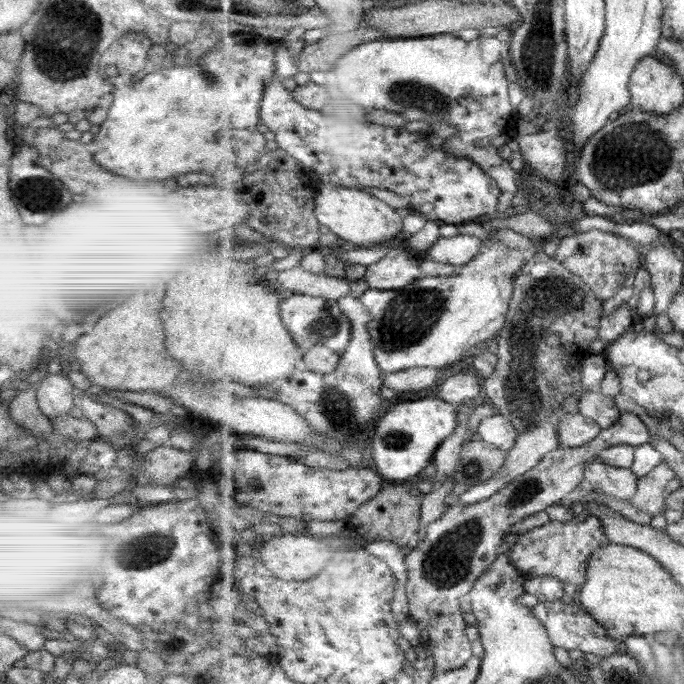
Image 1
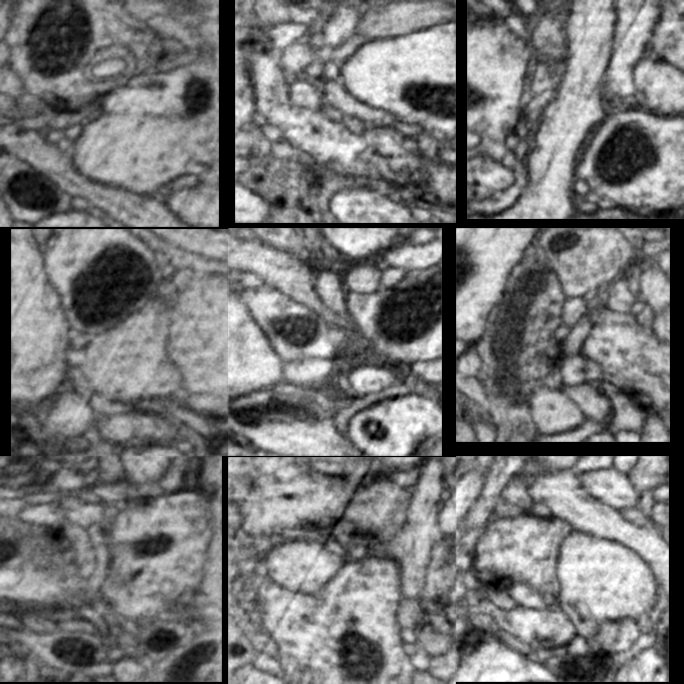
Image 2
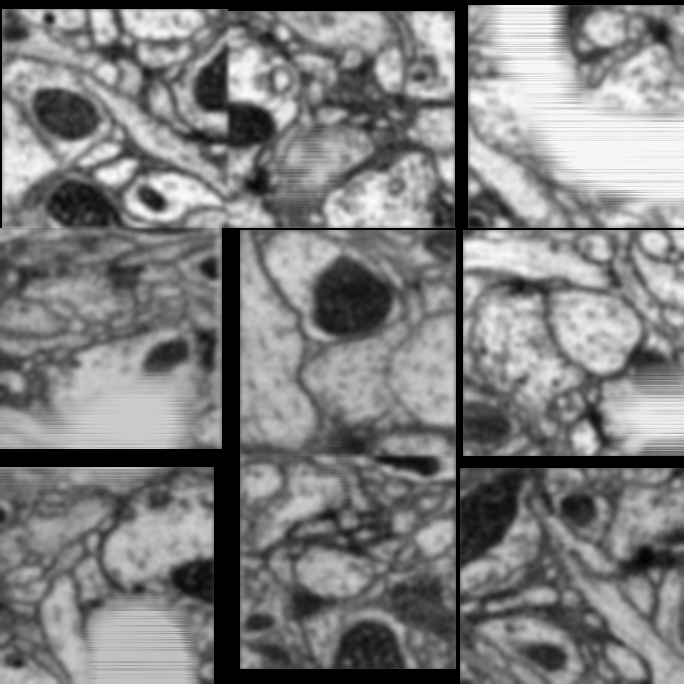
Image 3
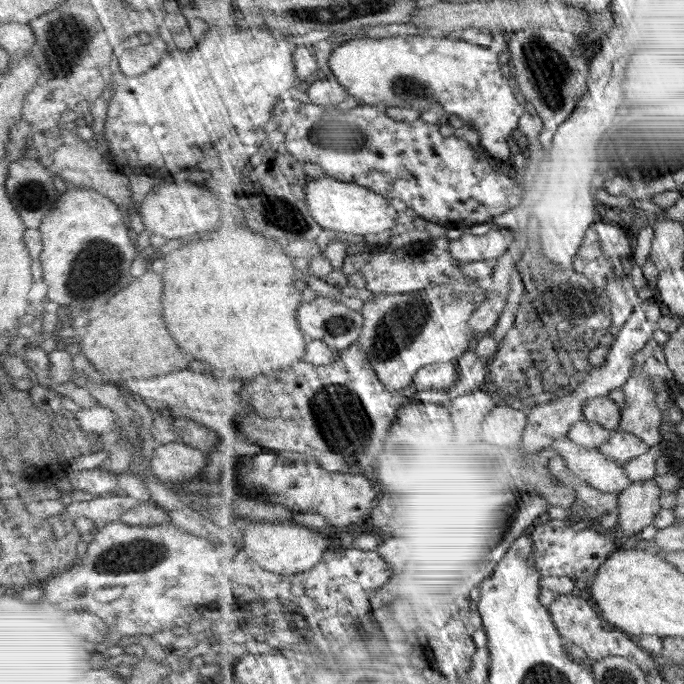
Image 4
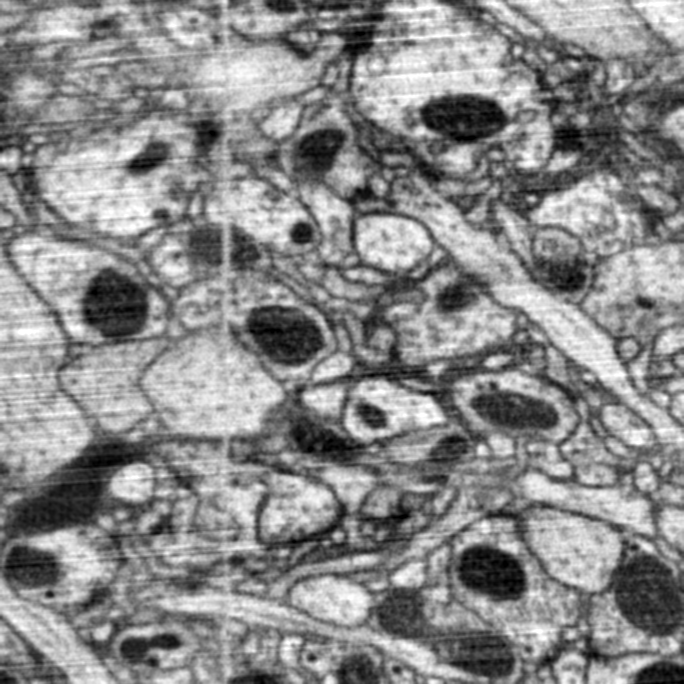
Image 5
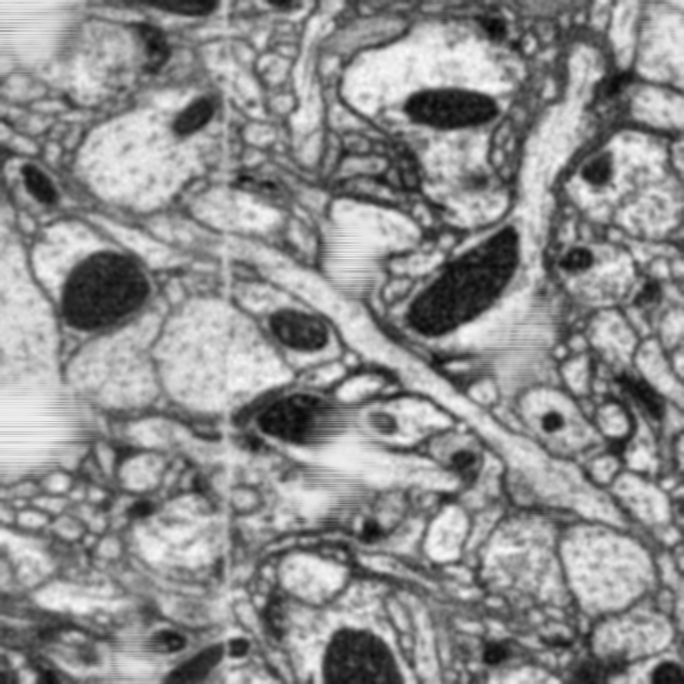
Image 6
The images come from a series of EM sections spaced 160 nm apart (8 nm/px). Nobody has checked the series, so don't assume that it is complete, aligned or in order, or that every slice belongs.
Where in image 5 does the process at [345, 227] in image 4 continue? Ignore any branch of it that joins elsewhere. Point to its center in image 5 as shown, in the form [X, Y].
[387, 241]

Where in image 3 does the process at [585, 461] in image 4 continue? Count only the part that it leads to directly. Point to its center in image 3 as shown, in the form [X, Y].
[663, 279]

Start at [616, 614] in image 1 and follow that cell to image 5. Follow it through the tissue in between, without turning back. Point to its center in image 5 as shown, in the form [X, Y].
[581, 551]

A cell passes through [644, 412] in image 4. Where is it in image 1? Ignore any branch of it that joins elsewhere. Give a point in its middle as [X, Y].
[460, 547]

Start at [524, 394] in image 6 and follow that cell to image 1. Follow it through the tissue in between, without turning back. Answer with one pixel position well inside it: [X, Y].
[577, 430]

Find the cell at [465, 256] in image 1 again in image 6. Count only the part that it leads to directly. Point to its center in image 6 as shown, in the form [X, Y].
[418, 265]

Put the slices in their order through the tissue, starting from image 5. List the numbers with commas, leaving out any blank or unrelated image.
5, 3, 6, 2, 1, 4

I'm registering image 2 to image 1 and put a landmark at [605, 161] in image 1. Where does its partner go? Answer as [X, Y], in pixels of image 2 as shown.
[615, 152]

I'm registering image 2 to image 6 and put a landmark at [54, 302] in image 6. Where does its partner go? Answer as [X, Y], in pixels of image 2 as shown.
[64, 303]

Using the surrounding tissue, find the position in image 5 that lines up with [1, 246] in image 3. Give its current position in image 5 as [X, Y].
[8, 26]

